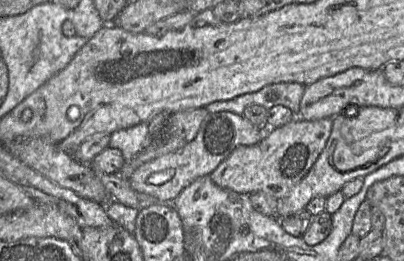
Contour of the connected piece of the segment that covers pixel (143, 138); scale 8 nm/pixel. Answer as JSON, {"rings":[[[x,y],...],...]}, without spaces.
{"rings":[[[140,123],[110,134],[109,147],[119,149],[124,161],[127,162],[145,149],[151,141],[147,123]]]}

